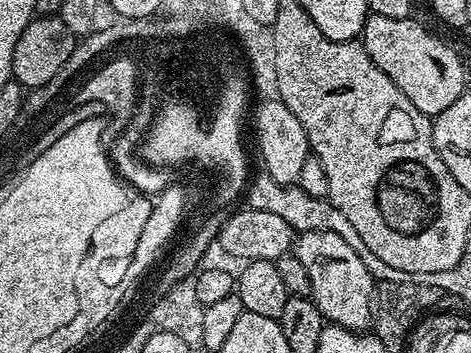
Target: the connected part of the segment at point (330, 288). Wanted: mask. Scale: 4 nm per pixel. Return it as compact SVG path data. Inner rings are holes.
M302 232L294 239L291 254L303 262L307 270L313 305L330 324L361 334L370 327L373 318L375 278L359 262L359 254L334 232Z

